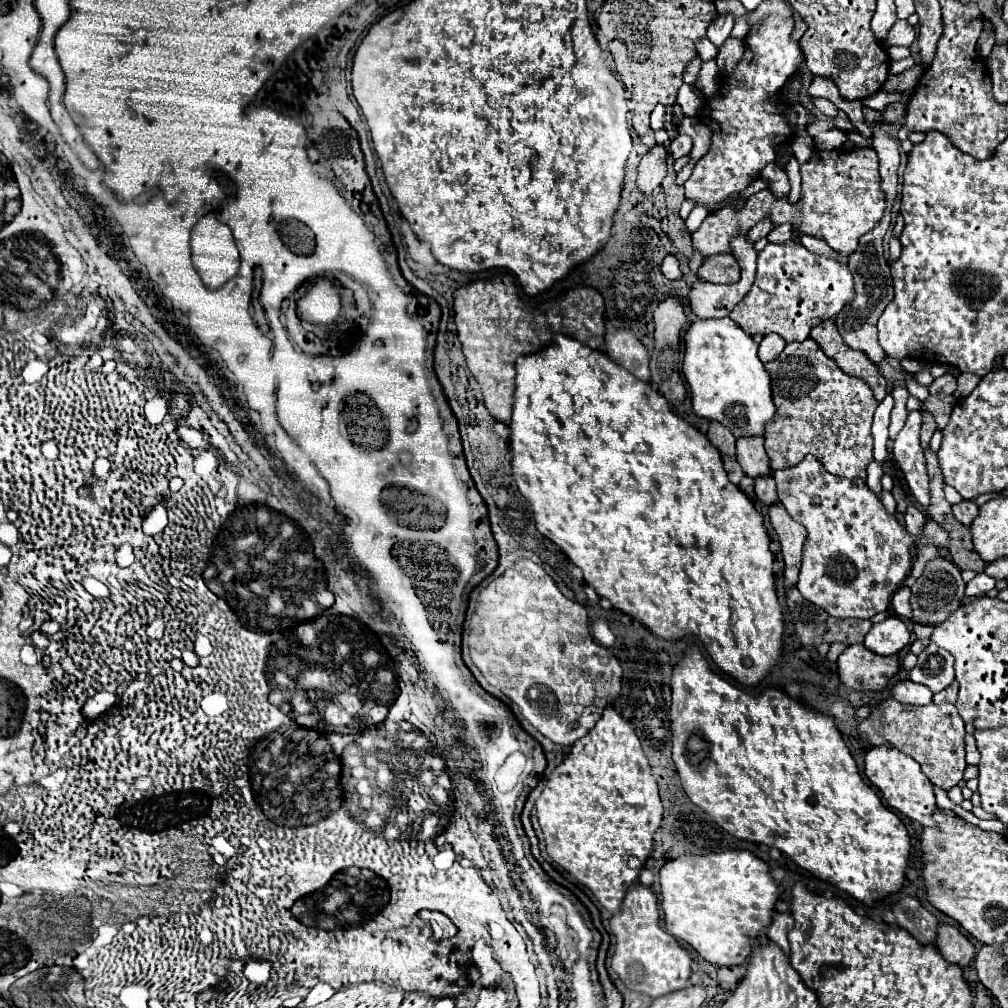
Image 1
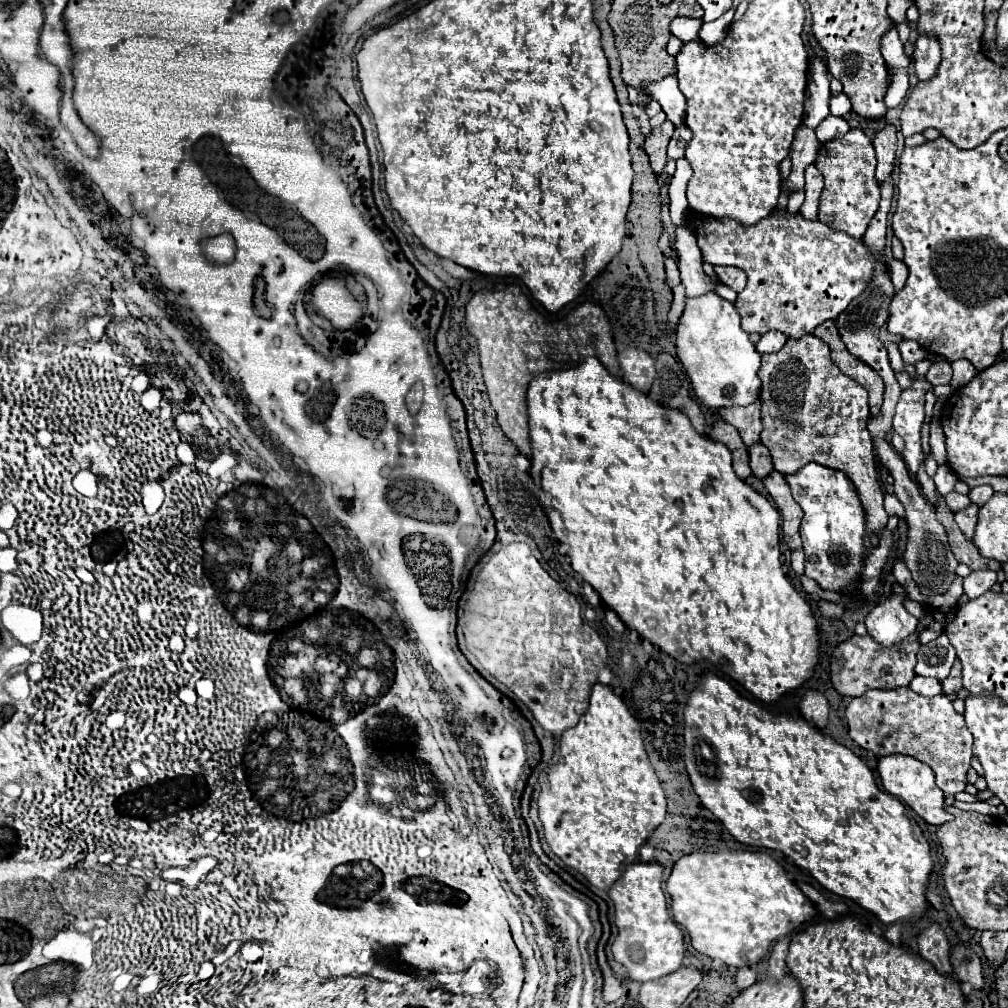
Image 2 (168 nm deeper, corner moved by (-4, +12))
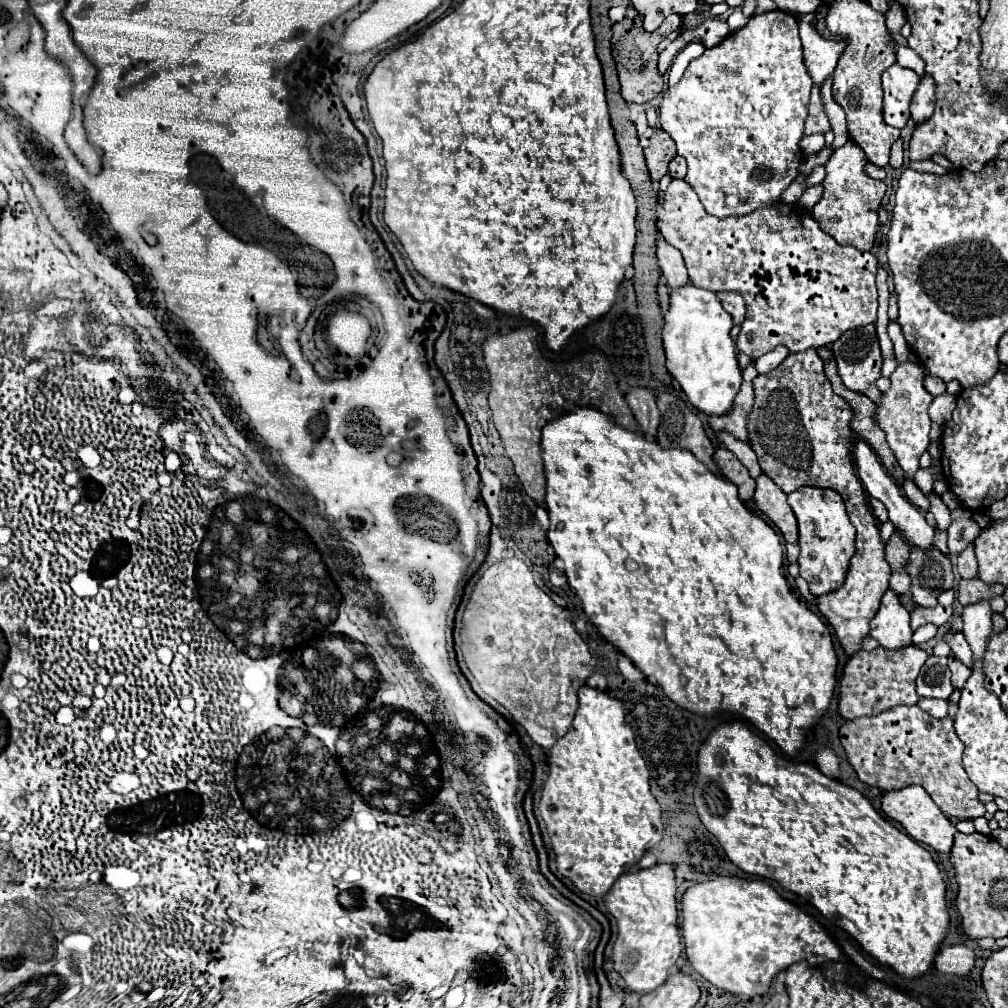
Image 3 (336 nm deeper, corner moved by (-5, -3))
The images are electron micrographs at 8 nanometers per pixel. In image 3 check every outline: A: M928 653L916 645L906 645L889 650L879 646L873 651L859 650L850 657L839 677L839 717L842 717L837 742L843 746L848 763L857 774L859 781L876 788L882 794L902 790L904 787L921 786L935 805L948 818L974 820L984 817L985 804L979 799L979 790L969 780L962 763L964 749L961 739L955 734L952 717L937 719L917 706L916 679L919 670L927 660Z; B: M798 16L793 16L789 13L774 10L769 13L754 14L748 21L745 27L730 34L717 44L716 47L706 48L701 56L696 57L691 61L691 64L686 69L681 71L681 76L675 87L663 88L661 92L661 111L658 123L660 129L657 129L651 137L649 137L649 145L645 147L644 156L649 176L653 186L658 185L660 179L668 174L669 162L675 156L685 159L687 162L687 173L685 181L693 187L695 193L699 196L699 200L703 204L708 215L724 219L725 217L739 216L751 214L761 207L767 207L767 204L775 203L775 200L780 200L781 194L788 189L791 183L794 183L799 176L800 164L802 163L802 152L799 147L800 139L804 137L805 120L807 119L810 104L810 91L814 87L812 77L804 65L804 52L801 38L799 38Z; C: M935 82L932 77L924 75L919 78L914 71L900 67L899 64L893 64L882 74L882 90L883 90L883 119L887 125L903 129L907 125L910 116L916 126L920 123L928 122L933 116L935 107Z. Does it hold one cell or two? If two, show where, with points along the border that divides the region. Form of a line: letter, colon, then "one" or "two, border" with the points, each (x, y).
A: two, border (916, 704), (900, 704), (877, 714), (858, 716), (843, 721)
B: two, border (660, 129), (670, 136), (675, 145), (676, 155)
C: two, border (920, 78), (910, 101), (910, 115)

